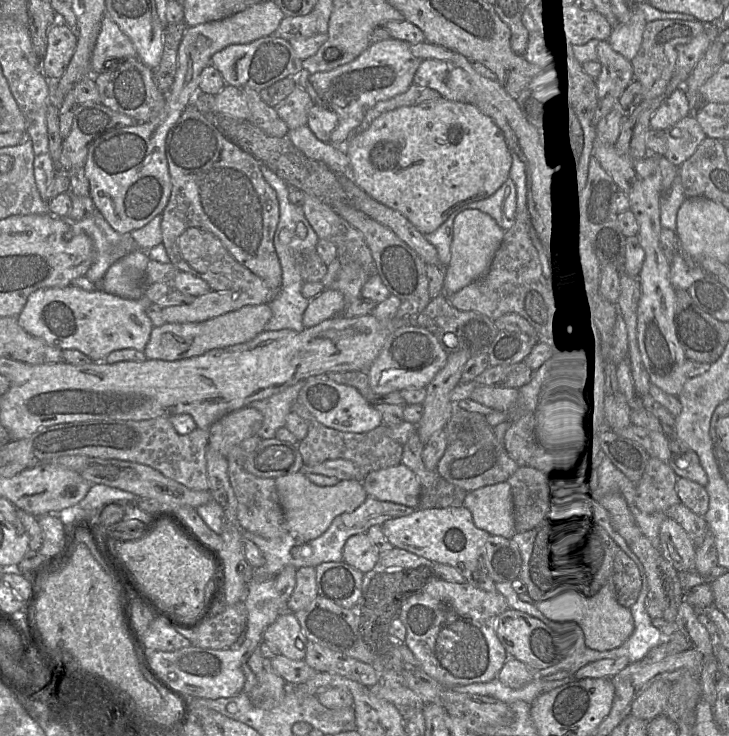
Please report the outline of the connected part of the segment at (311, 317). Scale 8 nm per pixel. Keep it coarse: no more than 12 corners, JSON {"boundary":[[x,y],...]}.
{"boundary":[[325,288],[309,301],[303,329],[339,315],[344,295]]}

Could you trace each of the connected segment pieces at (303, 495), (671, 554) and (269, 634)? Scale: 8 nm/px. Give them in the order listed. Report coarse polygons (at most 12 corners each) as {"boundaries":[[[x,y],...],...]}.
{"boundaries":[[[276,478],[287,530],[305,542],[368,497],[363,482]],[[666,517],[660,552],[677,572],[695,570],[695,546]],[[285,611],[263,641],[283,656],[304,660],[309,640],[295,614]]]}

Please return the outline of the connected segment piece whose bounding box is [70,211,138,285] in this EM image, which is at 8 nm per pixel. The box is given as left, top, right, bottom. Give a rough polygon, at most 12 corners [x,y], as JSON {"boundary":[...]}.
{"boundary":[[95,211],[70,221],[93,243],[86,277],[100,285],[109,268],[138,249]]}

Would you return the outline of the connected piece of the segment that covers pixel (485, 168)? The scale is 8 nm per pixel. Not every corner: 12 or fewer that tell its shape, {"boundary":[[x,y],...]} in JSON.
{"boundary":[[471,103],[396,108],[343,145],[423,235],[509,178]]}

